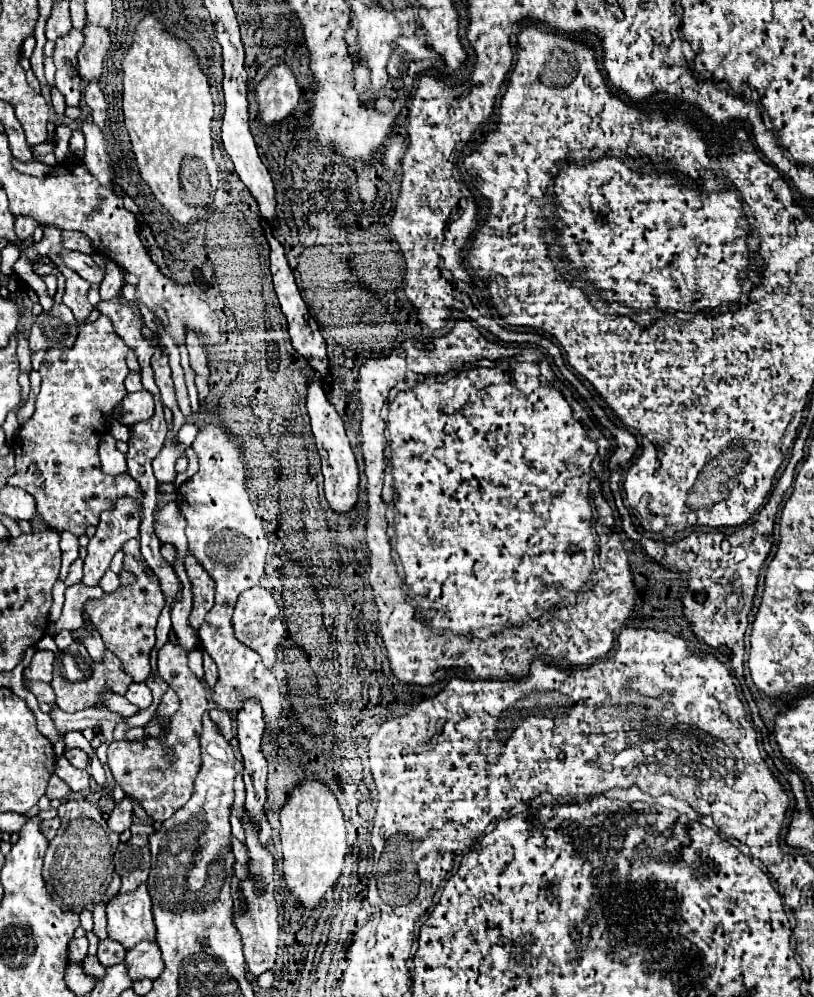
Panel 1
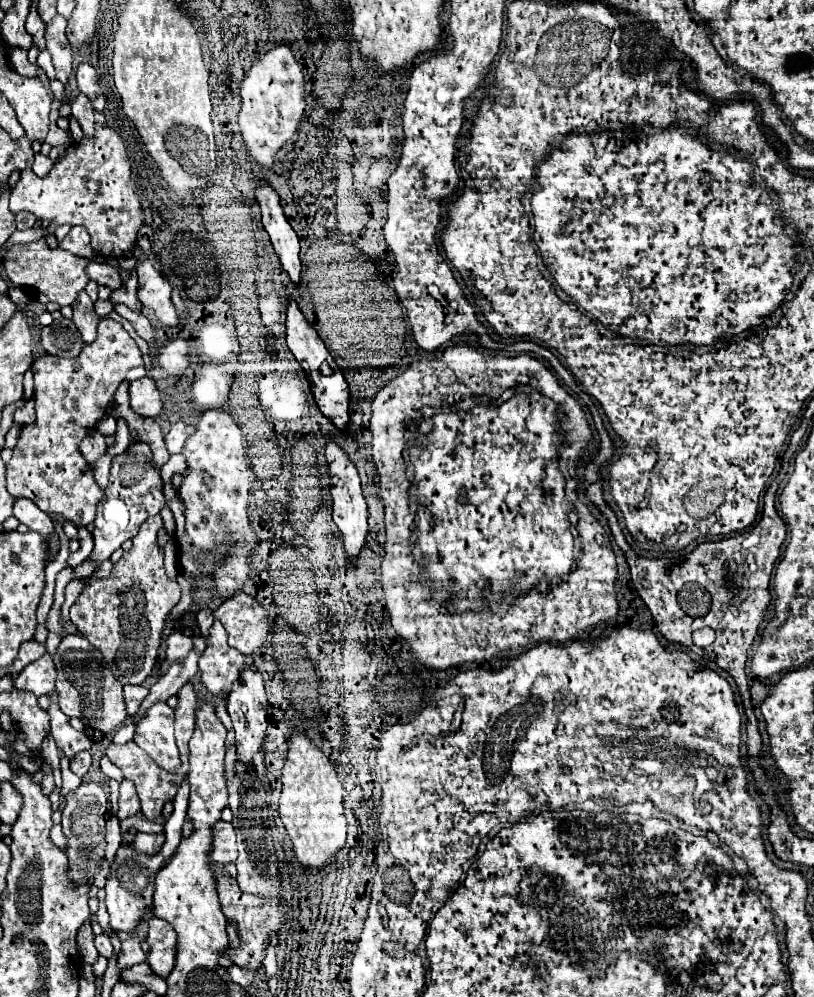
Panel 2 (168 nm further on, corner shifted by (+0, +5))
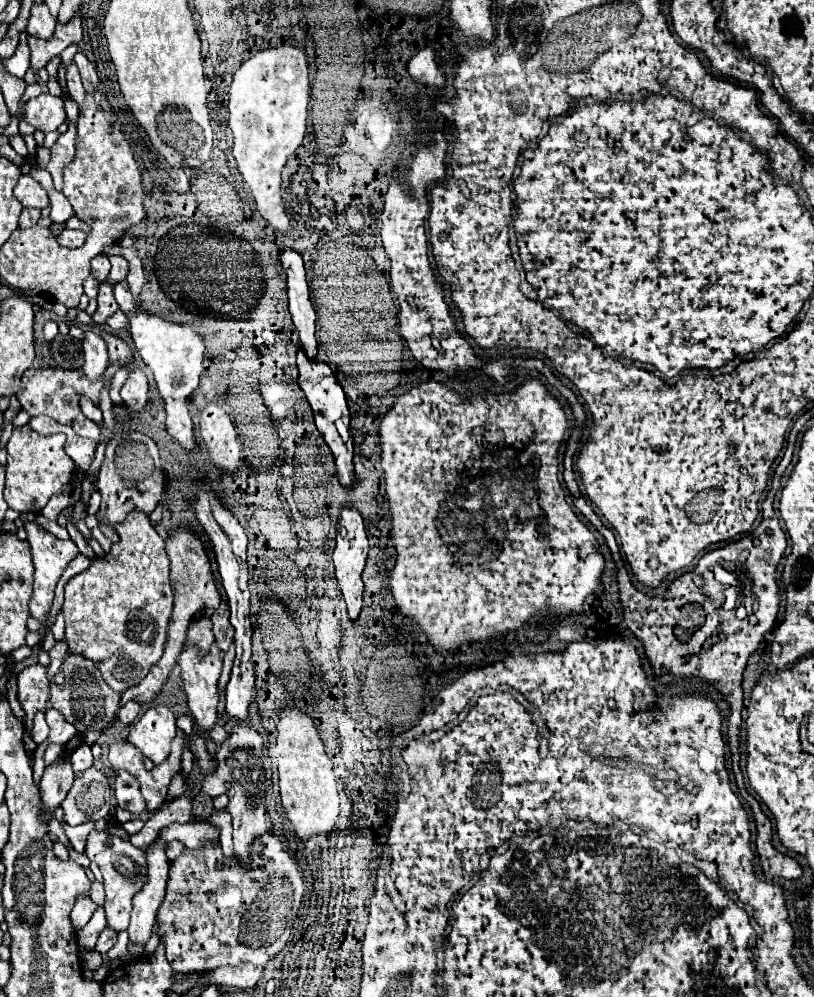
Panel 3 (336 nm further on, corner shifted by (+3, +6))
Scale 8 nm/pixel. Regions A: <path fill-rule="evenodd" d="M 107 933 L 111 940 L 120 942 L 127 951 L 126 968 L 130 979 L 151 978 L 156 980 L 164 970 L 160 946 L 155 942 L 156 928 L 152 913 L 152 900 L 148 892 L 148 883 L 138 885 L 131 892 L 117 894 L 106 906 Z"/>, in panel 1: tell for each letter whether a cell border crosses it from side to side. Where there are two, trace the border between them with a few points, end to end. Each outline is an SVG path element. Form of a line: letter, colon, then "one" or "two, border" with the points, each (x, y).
A: two, border (154, 941), (139, 941), (126, 950)

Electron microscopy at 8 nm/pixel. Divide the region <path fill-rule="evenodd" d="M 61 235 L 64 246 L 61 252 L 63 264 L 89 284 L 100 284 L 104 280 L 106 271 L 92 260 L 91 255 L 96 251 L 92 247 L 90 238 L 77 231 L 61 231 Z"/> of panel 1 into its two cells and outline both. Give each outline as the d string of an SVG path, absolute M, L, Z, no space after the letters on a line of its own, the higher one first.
M61 231L63 249L92 255L96 251L92 247L90 238L86 234L77 231Z
M63 249L61 252L61 261L64 265L79 274L89 284L100 284L104 280L106 271L104 271L105 268L101 268L92 259L91 255L81 254L73 250Z

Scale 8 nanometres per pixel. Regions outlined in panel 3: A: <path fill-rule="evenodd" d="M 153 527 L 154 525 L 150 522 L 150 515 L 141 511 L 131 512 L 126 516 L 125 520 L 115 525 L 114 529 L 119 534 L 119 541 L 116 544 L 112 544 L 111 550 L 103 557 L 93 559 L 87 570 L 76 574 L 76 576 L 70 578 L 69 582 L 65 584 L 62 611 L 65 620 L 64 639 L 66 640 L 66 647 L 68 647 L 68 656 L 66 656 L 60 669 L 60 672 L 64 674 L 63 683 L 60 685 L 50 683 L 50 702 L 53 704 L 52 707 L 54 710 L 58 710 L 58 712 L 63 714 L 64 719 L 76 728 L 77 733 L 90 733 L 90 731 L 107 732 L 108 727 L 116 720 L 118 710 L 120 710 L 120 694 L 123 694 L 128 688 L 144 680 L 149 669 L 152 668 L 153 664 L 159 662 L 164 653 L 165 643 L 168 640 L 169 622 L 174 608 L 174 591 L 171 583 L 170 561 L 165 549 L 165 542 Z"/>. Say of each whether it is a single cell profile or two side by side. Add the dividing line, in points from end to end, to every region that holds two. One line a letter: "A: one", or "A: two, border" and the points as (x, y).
A: two, border (68, 655), (81, 654), (90, 659), (100, 672), (102, 679), (119, 694)

